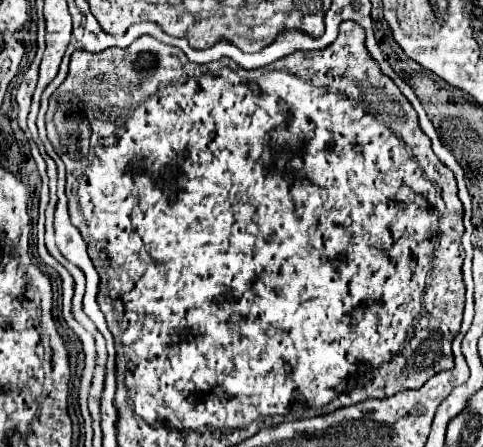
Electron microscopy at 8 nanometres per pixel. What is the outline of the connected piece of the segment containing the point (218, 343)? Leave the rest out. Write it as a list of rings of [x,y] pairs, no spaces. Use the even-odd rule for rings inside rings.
[[[141,35],[139,39],[135,39],[125,49],[111,47],[111,49],[105,49],[101,53],[75,51],[75,55],[71,55],[67,79],[53,93],[55,95],[55,109],[69,111],[69,115],[73,115],[73,117],[79,115],[79,103],[81,103],[81,107],[83,107],[81,109],[81,115],[83,115],[81,119],[85,123],[89,123],[89,127],[91,127],[91,115],[95,115],[95,111],[105,113],[105,115],[127,115],[127,131],[123,131],[123,135],[97,135],[95,137],[95,143],[99,145],[99,149],[97,149],[97,157],[93,161],[93,165],[89,165],[89,167],[95,167],[95,163],[99,163],[99,151],[119,151],[119,147],[135,147],[135,143],[139,143],[139,123],[143,123],[143,119],[151,119],[151,115],[155,117],[155,127],[147,127],[147,131],[151,131],[151,135],[143,135],[143,139],[155,139],[155,143],[147,143],[147,147],[143,147],[143,151],[127,151],[127,155],[119,155],[117,175],[105,175],[105,173],[103,175],[91,175],[91,171],[87,171],[89,167],[77,167],[77,175],[79,175],[77,197],[79,197],[79,203],[77,203],[77,199],[69,201],[71,221],[75,221],[83,239],[87,241],[87,251],[91,253],[93,265],[95,265],[95,269],[101,277],[97,303],[99,303],[101,311],[109,311],[107,313],[109,329],[113,329],[115,333],[121,333],[121,349],[123,349],[123,361],[125,361],[125,373],[123,373],[125,391],[121,391],[121,377],[119,377],[115,399],[127,399],[125,403],[131,403],[131,411],[135,411],[135,415],[139,415],[139,419],[147,419],[147,423],[163,423],[163,427],[187,427],[187,431],[239,431],[239,427],[251,427],[251,423],[265,423],[265,419],[271,419],[271,423],[279,425],[279,419],[287,421],[287,415],[299,415],[299,419],[307,419],[307,417],[313,417],[313,415],[331,413],[333,409],[345,407],[349,403],[353,405],[353,403],[359,403],[363,399],[371,399],[371,397],[375,397],[375,371],[379,371],[379,363],[387,363],[387,359],[395,359],[395,355],[399,355],[399,351],[403,351],[403,343],[407,343],[407,335],[411,335],[419,327],[419,323],[425,325],[427,319],[423,319],[423,315],[427,315],[427,287],[431,287],[431,283],[463,283],[463,273],[461,273],[463,259],[465,259],[465,249],[461,245],[463,231],[447,229],[447,227],[461,227],[461,223],[463,223],[463,205],[457,197],[457,183],[443,183],[443,187],[439,187],[435,181],[427,179],[427,175],[423,175],[423,169],[419,167],[415,155],[411,155],[411,151],[403,143],[403,139],[399,139],[377,115],[369,113],[363,107],[363,103],[365,103],[371,109],[379,109],[379,113],[387,113],[387,107],[391,107],[391,115],[395,115],[395,99],[387,99],[387,95],[379,99],[379,95],[375,95],[375,91],[371,91],[371,95],[363,95],[363,99],[359,99],[361,101],[359,103],[353,97],[347,97],[343,93],[331,93],[325,87],[315,87],[315,85],[299,79],[293,71],[295,71],[295,67],[303,65],[301,61],[307,53],[311,53],[311,51],[298,50],[263,67],[263,69],[254,70],[245,70],[232,59],[223,57],[218,61],[209,63],[209,65],[197,65],[195,71],[191,71],[191,75],[175,75],[175,79],[167,79],[167,83],[163,83],[163,75],[173,75],[175,47],[161,43],[159,39],[155,39],[151,35]],[[359,343],[375,343],[375,347],[371,347],[371,351],[363,351],[363,355],[359,355]]]

